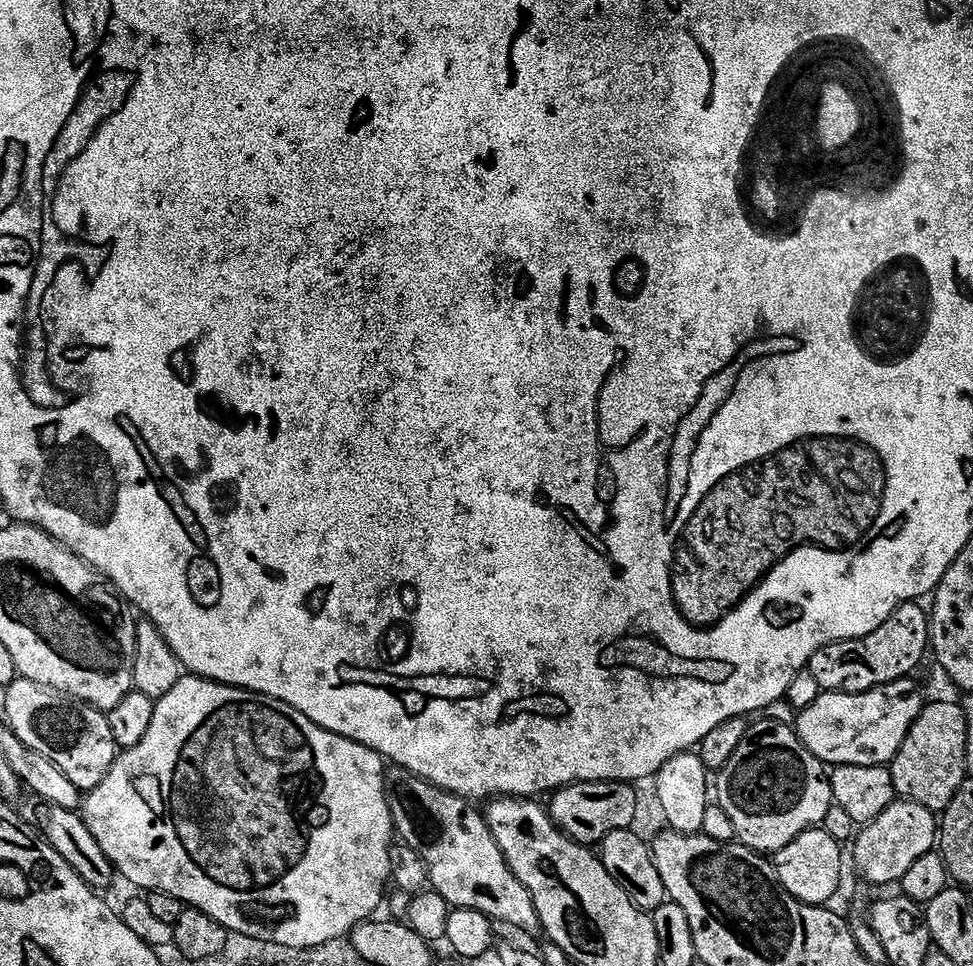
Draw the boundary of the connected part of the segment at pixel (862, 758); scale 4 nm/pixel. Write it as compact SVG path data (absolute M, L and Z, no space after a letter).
M908 679L866 693L825 691L799 713L794 731L825 765L888 766L908 739L921 713L921 696L908 688Z

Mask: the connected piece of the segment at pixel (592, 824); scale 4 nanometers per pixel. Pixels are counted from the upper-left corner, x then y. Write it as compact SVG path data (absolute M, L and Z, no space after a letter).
M577 782L557 791L552 819L569 836L580 842L599 841L623 828L632 828L636 820L636 792L628 782Z

